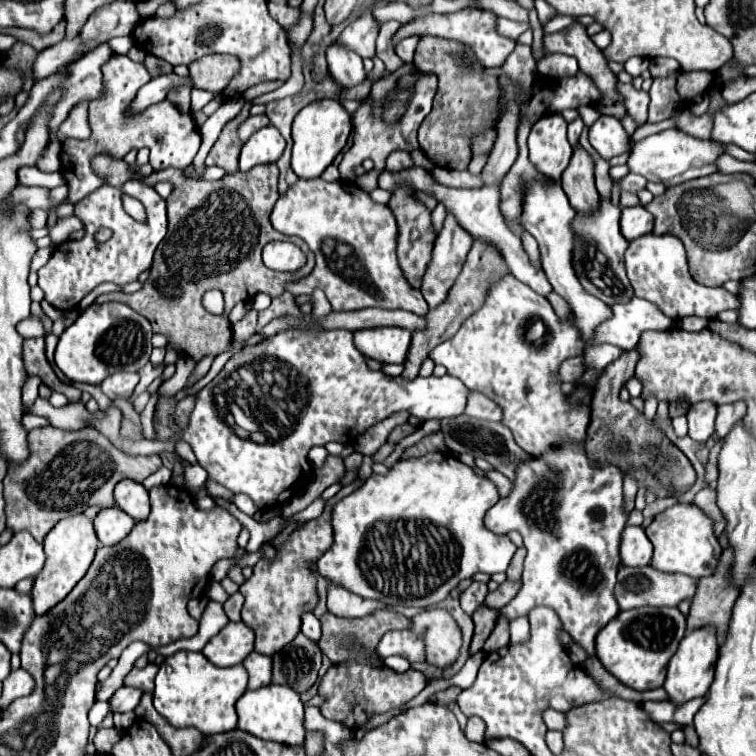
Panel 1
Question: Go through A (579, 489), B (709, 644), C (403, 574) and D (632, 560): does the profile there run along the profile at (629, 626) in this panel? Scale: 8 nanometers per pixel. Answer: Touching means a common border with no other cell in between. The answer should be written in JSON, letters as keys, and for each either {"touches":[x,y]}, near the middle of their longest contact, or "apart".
{"A":{"touches":[600,630]},"B":{"touches":[670,658]},"C":"apart","D":"apart"}

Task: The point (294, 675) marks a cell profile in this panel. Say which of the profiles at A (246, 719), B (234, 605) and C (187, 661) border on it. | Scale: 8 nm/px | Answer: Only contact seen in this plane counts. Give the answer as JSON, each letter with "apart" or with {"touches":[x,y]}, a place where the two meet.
{"A":{"touches":[286,686]},"B":"apart","C":"apart"}

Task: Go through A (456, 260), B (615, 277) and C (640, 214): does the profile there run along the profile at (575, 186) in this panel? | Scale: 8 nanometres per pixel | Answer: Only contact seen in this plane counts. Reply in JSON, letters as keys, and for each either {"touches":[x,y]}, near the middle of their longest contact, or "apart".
{"A":"apart","B":{"touches":[590,211]},"C":"apart"}

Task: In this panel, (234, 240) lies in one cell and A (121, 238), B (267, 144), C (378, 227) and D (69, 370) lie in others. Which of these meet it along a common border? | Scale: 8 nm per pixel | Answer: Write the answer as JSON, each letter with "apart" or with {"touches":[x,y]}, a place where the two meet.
{"A":{"touches":[164,235]},"B":{"touches":[255,166]},"C":{"touches":[296,236]},"D":{"touches":[135,311]}}

